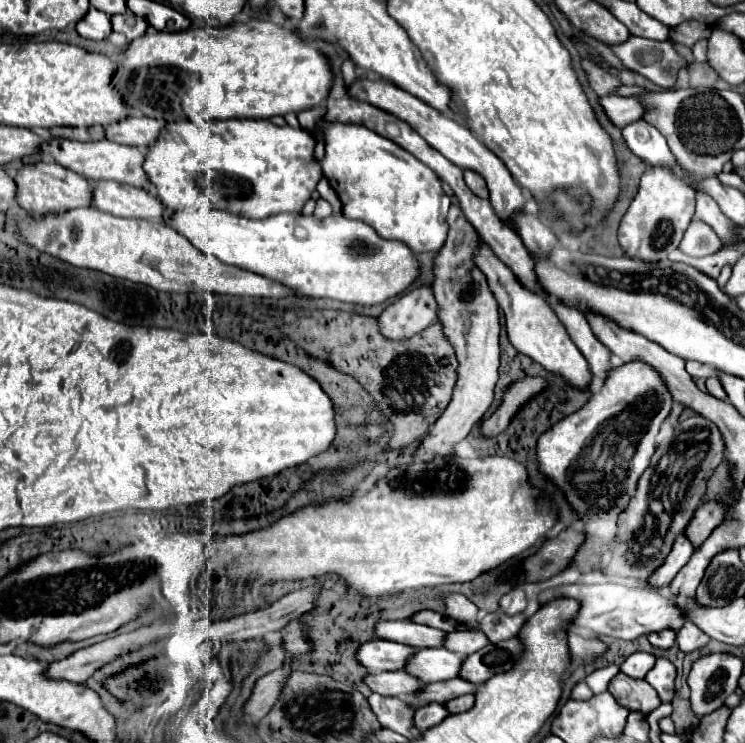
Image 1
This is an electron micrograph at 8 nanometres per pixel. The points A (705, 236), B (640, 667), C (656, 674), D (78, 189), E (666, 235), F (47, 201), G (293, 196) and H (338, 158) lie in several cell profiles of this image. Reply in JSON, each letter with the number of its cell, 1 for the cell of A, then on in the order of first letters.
{"A":1,"B":2,"C":3,"D":4,"E":5,"F":4,"G":6,"H":7}

